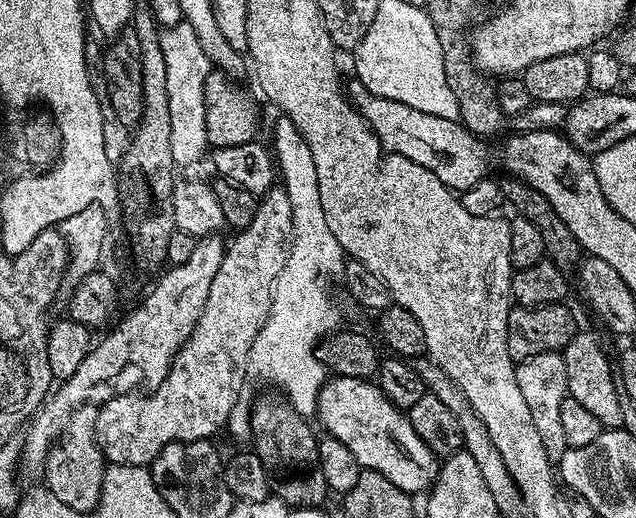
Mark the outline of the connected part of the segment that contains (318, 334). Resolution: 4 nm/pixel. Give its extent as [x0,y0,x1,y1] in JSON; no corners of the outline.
[249,117,347,420]

